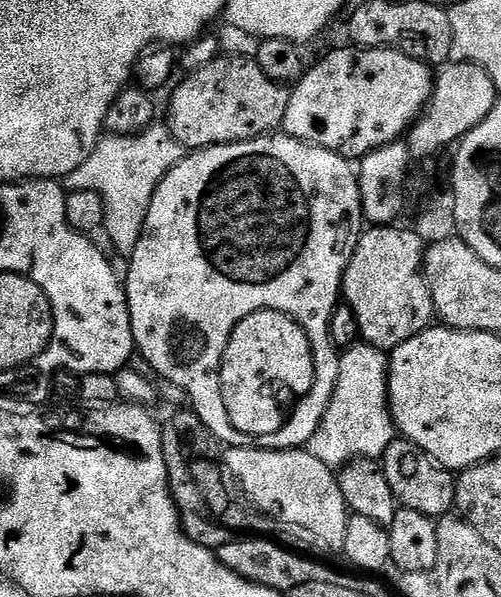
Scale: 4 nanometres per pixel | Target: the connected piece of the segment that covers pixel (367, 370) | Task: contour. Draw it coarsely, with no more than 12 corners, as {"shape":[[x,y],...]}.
{"shape":[[340,354],[330,404],[306,447],[334,472],[383,459],[398,434],[389,355]]}

